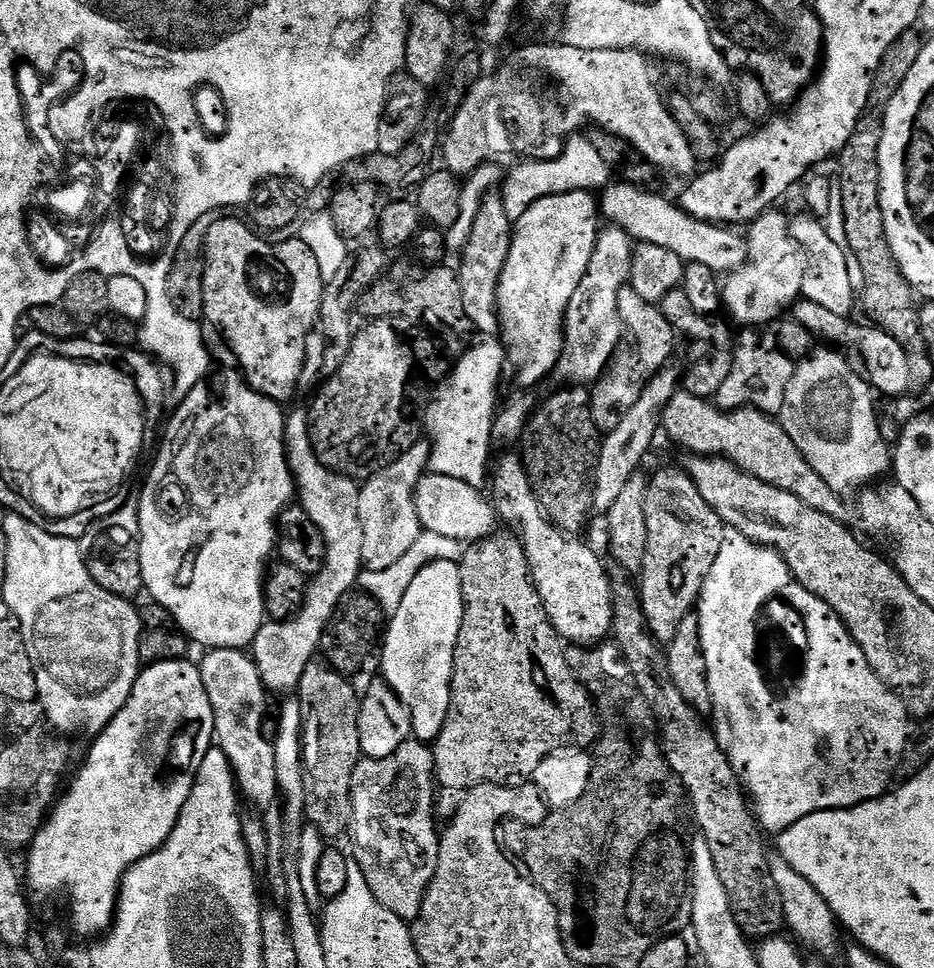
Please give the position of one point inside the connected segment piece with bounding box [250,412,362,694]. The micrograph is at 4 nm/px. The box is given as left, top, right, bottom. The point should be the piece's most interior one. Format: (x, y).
(282, 650)

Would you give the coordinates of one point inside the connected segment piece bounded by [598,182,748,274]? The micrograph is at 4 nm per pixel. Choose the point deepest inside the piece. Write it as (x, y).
(648, 219)

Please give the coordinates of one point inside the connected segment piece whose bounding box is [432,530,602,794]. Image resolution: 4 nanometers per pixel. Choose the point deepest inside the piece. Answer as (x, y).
(514, 700)

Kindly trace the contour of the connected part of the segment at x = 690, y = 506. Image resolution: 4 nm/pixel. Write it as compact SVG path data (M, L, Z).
M683 467L660 468L650 476L648 489L644 495L644 505L646 506L646 558L644 569L638 573L638 591L642 610L646 614L649 634L657 644L666 646L674 638L674 634L678 634L678 626L682 618L691 615L697 607L706 574L710 574L710 566L714 566L714 558L718 558L718 550L722 550L726 525L708 505L706 498L698 494L698 488L694 486L694 482Z

